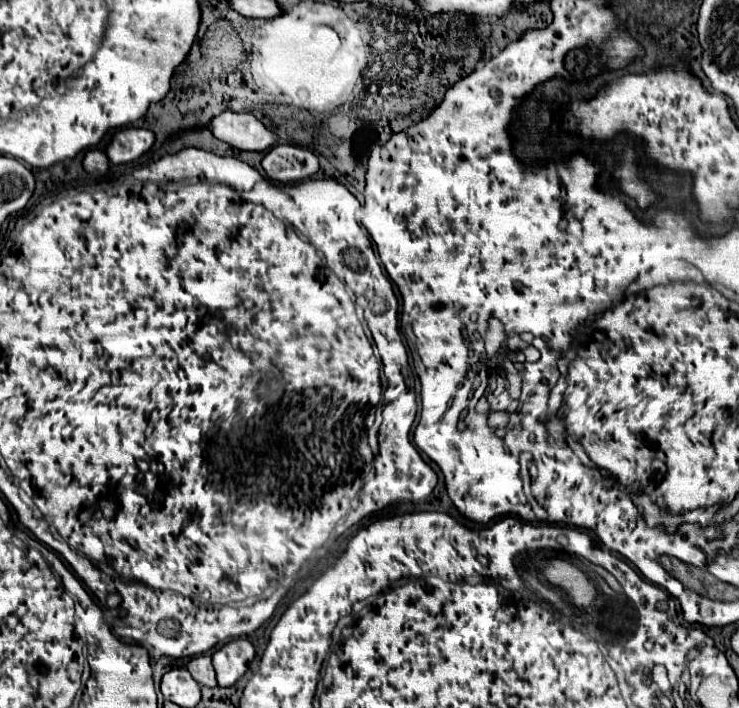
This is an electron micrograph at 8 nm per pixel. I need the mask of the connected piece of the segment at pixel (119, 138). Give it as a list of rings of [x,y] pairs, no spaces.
[[[127,128],[119,130],[111,144],[107,146],[107,156],[111,164],[125,164],[131,160],[137,160],[141,154],[145,154],[155,142],[155,134],[151,130],[143,128]]]

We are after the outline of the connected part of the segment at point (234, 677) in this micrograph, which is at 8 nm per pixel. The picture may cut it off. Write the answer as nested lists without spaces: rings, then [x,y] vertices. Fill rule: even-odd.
[[[237,638],[227,642],[213,654],[213,666],[219,686],[233,686],[249,668],[255,658],[255,648],[249,640]]]

